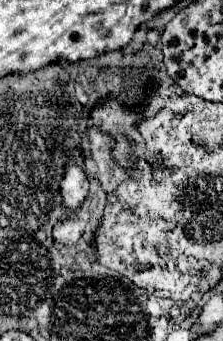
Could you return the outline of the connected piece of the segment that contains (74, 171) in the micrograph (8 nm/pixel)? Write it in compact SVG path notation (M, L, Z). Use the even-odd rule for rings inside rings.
M69 161L65 177L63 177L63 187L61 187L61 195L63 195L65 207L71 209L71 211L77 211L79 205L87 197L87 189L89 189L89 181L87 181L85 173L81 171L79 165Z

